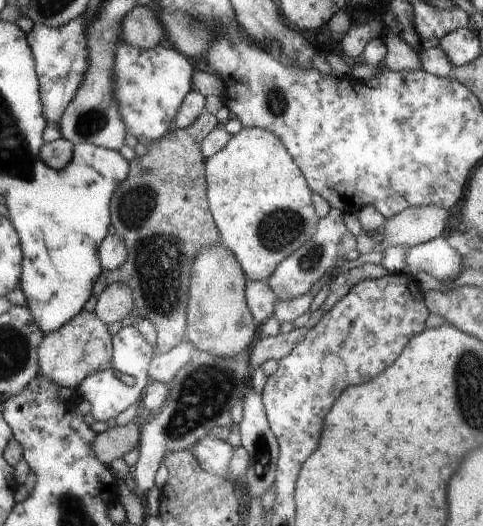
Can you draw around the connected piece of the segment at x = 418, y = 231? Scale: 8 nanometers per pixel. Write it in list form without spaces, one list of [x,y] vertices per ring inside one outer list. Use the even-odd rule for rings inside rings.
[[[437,205],[409,207],[388,219],[385,230],[375,236],[375,241],[380,240],[383,248],[387,249],[431,242],[447,234],[449,216],[449,209]]]

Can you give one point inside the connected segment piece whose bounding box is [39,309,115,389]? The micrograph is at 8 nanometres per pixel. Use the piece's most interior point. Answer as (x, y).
(62, 354)

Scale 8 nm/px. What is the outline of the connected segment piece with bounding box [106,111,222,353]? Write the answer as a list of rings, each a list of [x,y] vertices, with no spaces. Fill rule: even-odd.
[[[204,112],[189,128],[171,129],[162,139],[149,144],[148,152],[130,162],[130,173],[112,198],[112,226],[125,242],[129,256],[117,270],[108,271],[107,285],[113,281],[128,284],[135,299],[135,312],[150,318],[158,330],[157,351],[168,353],[176,346],[189,341],[188,298],[192,282],[193,256],[205,245],[221,243],[221,231],[210,209],[206,161],[203,141],[217,128],[220,122],[215,114]]]

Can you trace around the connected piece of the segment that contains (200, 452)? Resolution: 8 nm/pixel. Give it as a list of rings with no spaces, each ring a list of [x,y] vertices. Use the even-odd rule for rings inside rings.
[[[208,434],[191,451],[195,453],[206,471],[220,477],[231,478],[230,464],[234,457],[234,450],[231,444]]]

